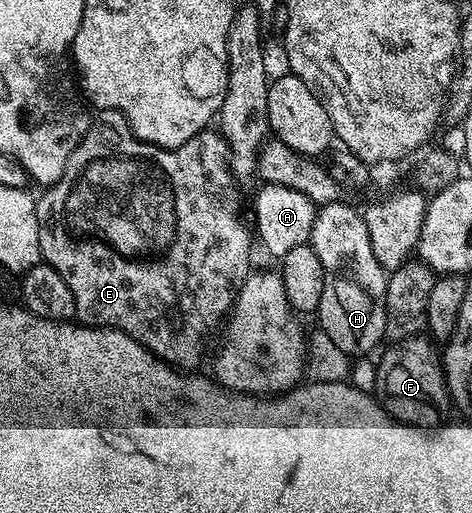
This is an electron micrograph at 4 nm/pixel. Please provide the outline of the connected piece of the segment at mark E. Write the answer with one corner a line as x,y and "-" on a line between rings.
103,108
97,113
90,121
90,129
84,134
84,138
76,146
76,150
72,150
72,154
68,158
68,162
64,166
64,174
60,174
60,178
56,183
49,185
45,189
46,192
41,197
40,195
36,200
36,218
38,219
38,233
40,234
40,250
42,251
42,260
52,266
52,270
56,270
56,274
60,274
60,278
64,278
64,282
68,282
68,290
72,290
72,298
76,298
76,317
81,323
92,328
115,328
120,330
124,334
128,334
136,342
140,342
140,346
147,348
150,353
157,356
159,360
165,360
167,364
171,366
177,366
182,370
190,370
194,363
202,356
202,339
210,332
210,327
221,318
225,317
227,313
234,307
234,298
238,294
238,287
244,283
247,276
252,271
252,265
250,265
250,236
252,240
252,232
242,225
242,220
238,217
238,188
236,178
230,171
228,165
228,153
226,151
226,142
222,139
221,135
217,131
207,130
204,132
197,132
192,138
188,138
188,142
184,142
184,146
179,148
158,148
154,144
149,144
136,136
130,124
126,120
126,116
122,112
117,112
114,108

